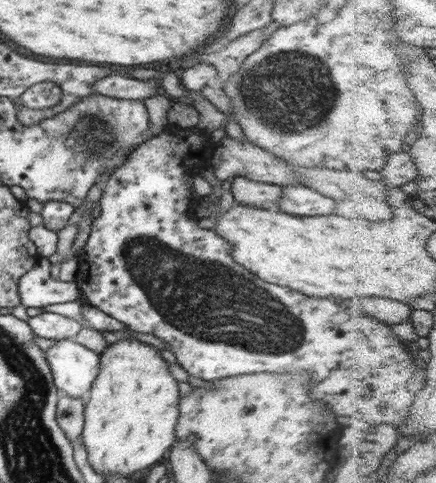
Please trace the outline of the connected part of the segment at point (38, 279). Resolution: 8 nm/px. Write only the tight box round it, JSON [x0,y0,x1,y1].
[18,257,80,308]

